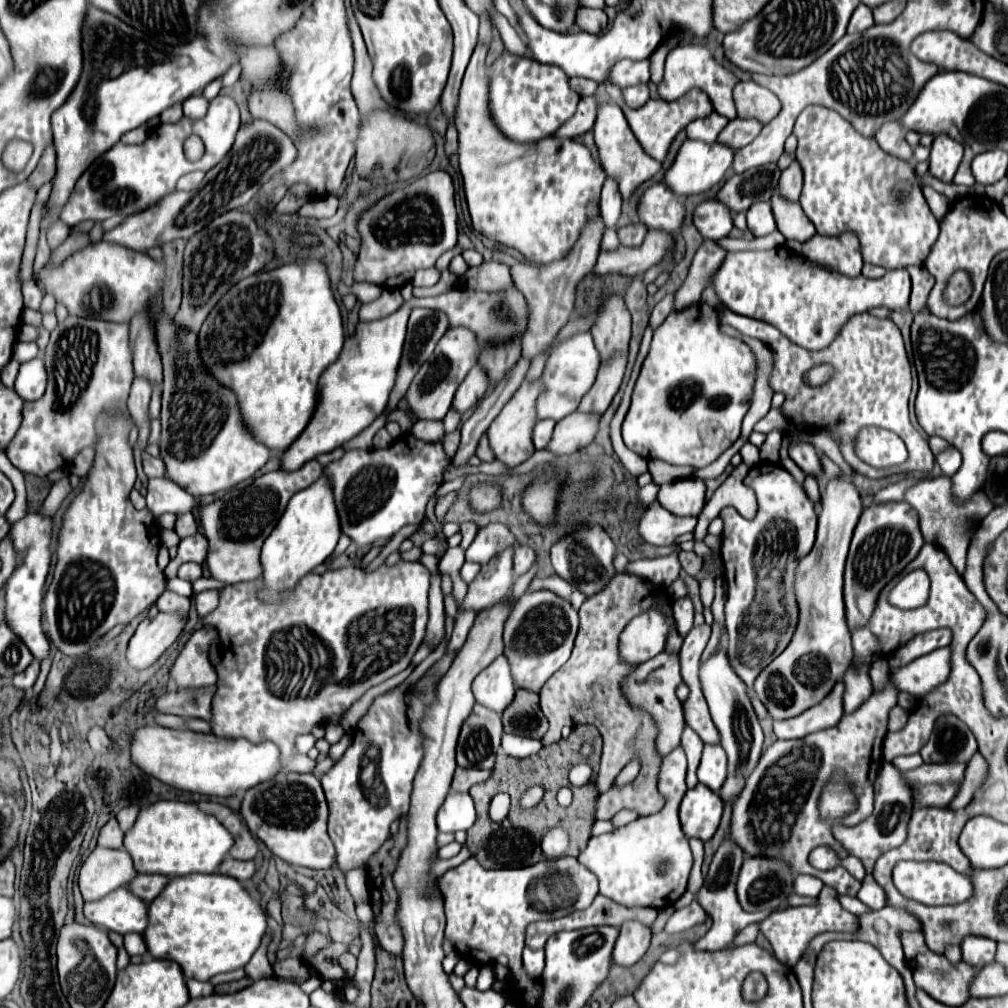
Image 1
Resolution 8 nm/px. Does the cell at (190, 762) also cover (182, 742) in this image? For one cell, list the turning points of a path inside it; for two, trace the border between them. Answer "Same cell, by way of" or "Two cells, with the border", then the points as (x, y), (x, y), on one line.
Same cell, by way of (186, 752)

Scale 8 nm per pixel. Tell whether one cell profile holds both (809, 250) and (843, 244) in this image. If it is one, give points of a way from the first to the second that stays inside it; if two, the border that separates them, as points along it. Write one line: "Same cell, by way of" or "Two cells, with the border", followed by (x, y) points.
Same cell, by way of (827, 242)

